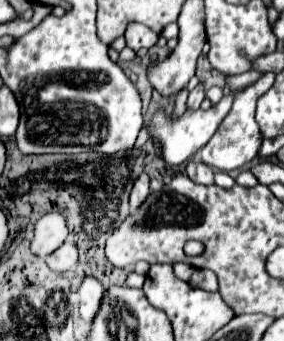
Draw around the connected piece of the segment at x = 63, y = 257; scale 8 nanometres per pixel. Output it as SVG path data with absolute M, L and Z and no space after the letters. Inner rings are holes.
M64 241L54 253L50 253L46 257L46 263L56 273L64 273L64 271L72 269L78 263L78 249L76 249L76 245L72 241Z

